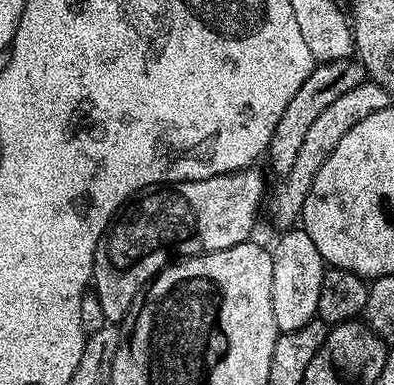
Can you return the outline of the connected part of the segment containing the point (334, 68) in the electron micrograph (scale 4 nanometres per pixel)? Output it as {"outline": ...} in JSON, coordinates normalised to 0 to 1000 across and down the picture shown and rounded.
{"outline":[[[876,148],[860,158],[820,158],[799,166],[787,182],[782,205],[761,216],[761,236],[751,236],[731,278],[721,278],[721,299],[711,299],[711,319],[701,319],[701,340],[690,351],[680,390],[688,434],[708,455],[741,444],[741,429],[751,423],[751,403],[772,374],[772,351],[782,330],[792,330],[792,317],[822,291],[822,278],[832,278],[832,268],[843,268],[850,257],[863,257],[863,247],[893,236],[893,226],[914,226],[914,216],[929,208],[934,208],[929,177],[906,153]]]}

